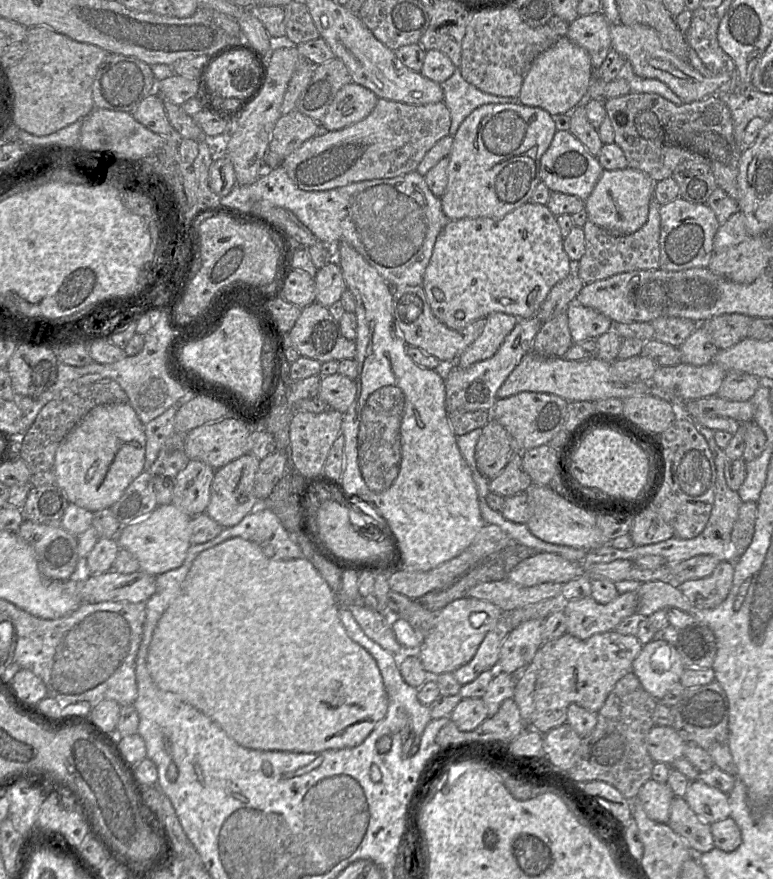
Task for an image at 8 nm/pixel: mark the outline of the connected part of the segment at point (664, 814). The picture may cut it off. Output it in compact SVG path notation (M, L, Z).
M650 779L639 789L634 801L641 805L648 818L667 824L673 798L674 794L666 783Z

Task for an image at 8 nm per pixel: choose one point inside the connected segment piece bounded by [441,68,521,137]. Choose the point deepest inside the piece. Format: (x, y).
(461, 97)

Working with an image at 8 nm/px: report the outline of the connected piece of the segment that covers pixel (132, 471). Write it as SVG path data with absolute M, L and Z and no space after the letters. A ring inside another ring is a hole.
M129 403L93 407L64 437L54 457L55 485L69 503L95 512L111 507L130 483L144 471L146 435L144 424Z

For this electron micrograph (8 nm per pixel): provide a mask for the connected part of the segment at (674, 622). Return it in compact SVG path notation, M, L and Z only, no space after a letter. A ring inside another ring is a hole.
M677 608L666 610L669 625L678 633L676 649L686 668L710 668L717 646L713 632L690 614Z

